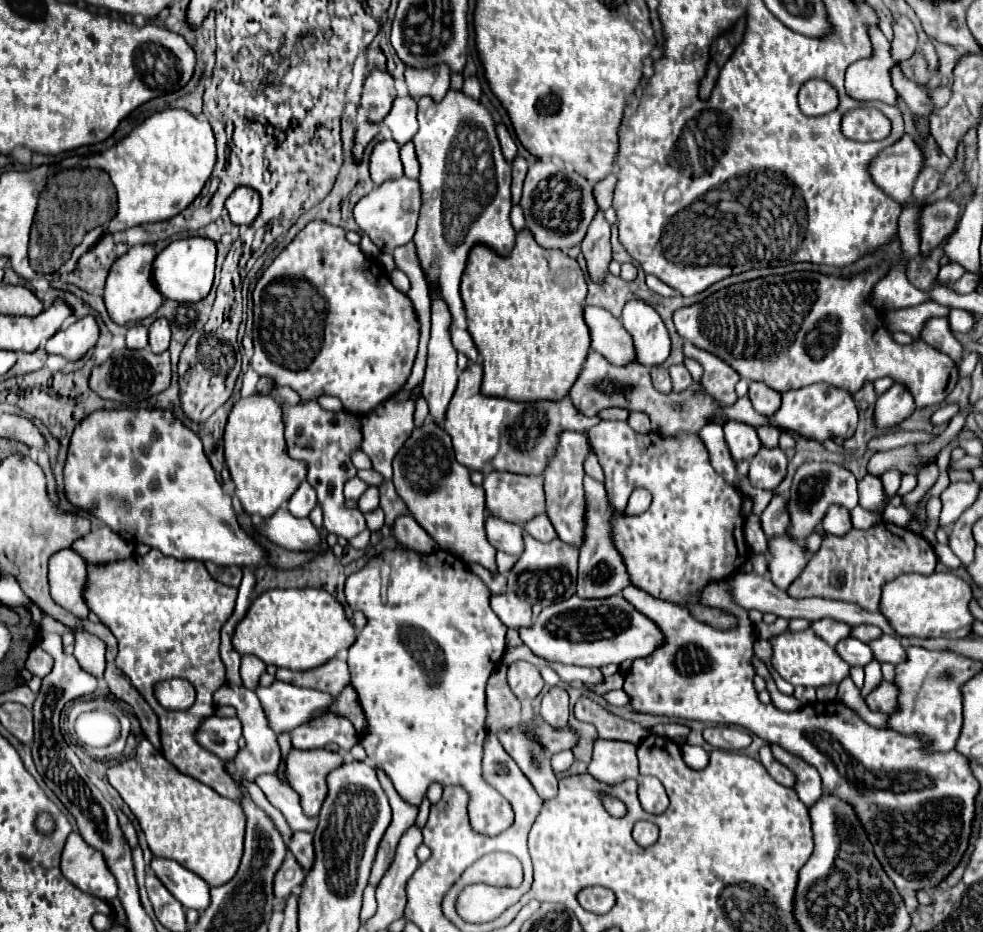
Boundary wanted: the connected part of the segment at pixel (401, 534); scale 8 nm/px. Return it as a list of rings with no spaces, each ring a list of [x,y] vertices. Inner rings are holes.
[[[402,516],[394,524],[394,532],[400,544],[404,544],[410,550],[416,550],[420,554],[430,554],[438,546],[436,542],[426,534],[426,530],[412,518],[412,516]]]

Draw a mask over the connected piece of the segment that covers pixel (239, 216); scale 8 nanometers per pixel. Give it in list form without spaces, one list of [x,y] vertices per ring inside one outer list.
[[[240,186],[236,188],[230,198],[226,200],[226,210],[230,214],[230,220],[238,226],[252,224],[254,218],[260,212],[260,194],[254,188]]]

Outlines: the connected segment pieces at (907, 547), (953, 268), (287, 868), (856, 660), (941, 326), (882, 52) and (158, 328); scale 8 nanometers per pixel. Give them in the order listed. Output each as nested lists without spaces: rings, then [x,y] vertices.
[[[880,522],[868,530],[850,530],[844,536],[826,536],[820,550],[810,556],[806,570],[786,590],[792,598],[830,598],[854,602],[864,610],[878,610],[880,588],[900,574],[932,574],[938,564],[934,548],[908,528]]]
[[[950,262],[950,264],[946,264],[946,266],[940,268],[940,272],[938,272],[938,280],[940,280],[940,284],[950,284],[950,282],[960,280],[962,274],[964,274],[964,268],[960,268],[958,264]]]
[[[288,852],[282,866],[280,866],[280,870],[276,872],[276,878],[274,878],[274,896],[276,896],[276,900],[284,900],[292,892],[294,886],[302,884],[304,876],[306,876],[304,868]]]
[[[844,638],[844,642],[838,642],[834,650],[850,666],[866,666],[872,660],[872,650],[868,648],[868,644],[860,642],[856,638]]]
[[[930,318],[930,320],[926,320],[926,324],[924,324],[922,332],[920,332],[920,338],[924,342],[928,342],[930,346],[934,346],[936,350],[948,354],[954,362],[960,362],[962,346],[952,336],[952,330],[950,330],[946,318]]]
[[[870,26],[868,34],[874,46],[874,56],[858,60],[846,70],[846,92],[856,100],[866,100],[866,94],[870,94],[872,100],[898,106],[898,94],[890,84],[888,72],[894,64],[890,58],[890,42],[876,26]]]
[[[158,318],[152,322],[152,326],[148,328],[150,332],[150,350],[154,354],[160,354],[164,350],[168,350],[170,344],[170,326],[166,318]]]

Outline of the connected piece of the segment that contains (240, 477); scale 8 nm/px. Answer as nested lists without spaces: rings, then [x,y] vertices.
[[[254,394],[240,398],[226,424],[224,432],[224,458],[230,476],[236,484],[236,498],[250,516],[270,518],[278,508],[282,508],[288,498],[292,498],[296,486],[306,478],[306,464],[288,458],[284,452],[284,424],[282,424],[282,402],[270,394]]]

